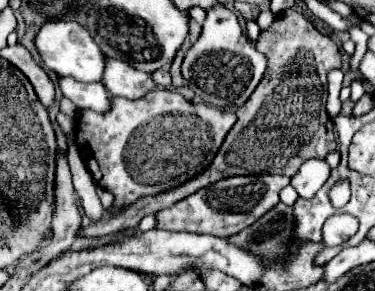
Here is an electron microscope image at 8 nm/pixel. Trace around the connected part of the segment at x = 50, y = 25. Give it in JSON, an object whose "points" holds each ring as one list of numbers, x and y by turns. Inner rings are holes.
{"points":[[48,21,36,35,36,47,44,59,44,65,62,77,74,77,76,81,100,81,104,73,104,53,90,37,88,29,72,21]]}

